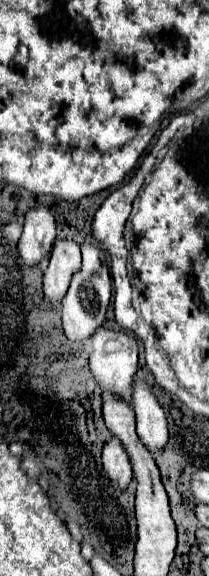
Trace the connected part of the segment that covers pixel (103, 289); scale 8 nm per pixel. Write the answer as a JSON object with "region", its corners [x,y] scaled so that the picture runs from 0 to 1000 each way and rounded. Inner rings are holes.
{"region":[[[388,424],[388,441],[397,441],[397,455],[388,465],[349,476],[340,483],[340,497],[301,517],[301,531],[292,531],[292,556],[301,556],[301,573],[321,580],[330,590],[378,594],[378,590],[416,590],[502,556],[502,542],[522,531],[522,517],[531,517],[531,476],[522,476],[522,462],[502,455],[502,434],[474,431],[464,424]]]}

